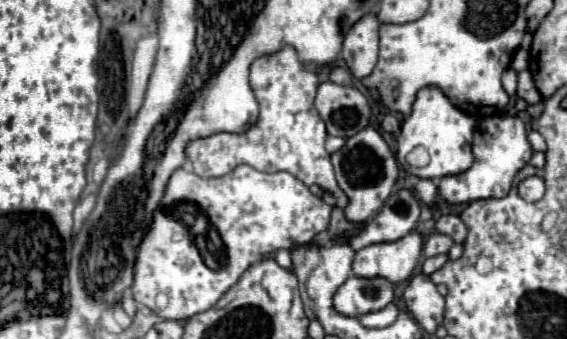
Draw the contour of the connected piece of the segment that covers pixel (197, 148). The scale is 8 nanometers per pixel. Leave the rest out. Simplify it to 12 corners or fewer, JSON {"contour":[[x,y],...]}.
{"contour":[[295,48],[255,58],[259,118],[187,142],[193,172],[241,164],[347,196]]}

